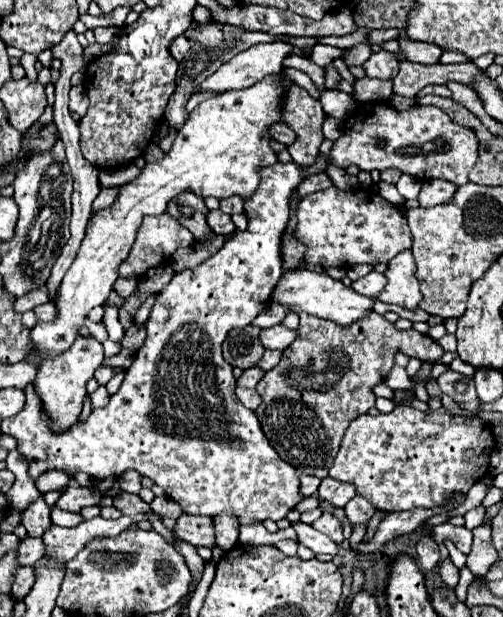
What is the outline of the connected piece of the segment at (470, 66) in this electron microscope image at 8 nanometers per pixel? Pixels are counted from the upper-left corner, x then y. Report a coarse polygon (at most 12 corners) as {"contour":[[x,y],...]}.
{"contour":[[400,61],[394,93],[416,97],[434,83],[486,75],[472,61],[460,65],[420,65]]}

